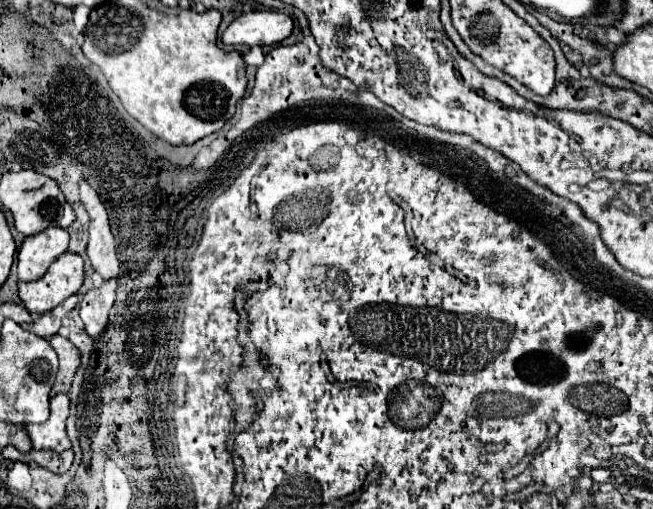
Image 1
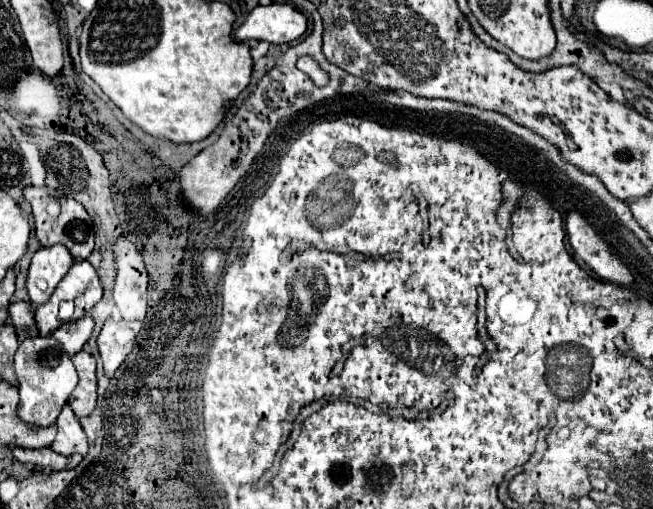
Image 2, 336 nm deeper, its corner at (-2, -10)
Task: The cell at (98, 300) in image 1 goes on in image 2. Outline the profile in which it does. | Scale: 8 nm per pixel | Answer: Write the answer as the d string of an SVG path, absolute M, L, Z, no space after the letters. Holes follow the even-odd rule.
M108 318L100 330L98 336L98 350L104 362L104 372L108 378L114 376L114 372L124 362L126 354L132 350L136 334L140 332L142 324L138 320L114 320Z

